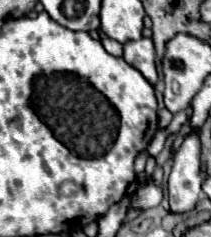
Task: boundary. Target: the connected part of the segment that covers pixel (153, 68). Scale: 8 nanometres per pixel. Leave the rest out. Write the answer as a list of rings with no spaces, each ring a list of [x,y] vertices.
[[[139,38],[125,44],[125,62],[137,68],[149,84],[157,82],[157,64],[155,64],[155,46],[151,38]]]

